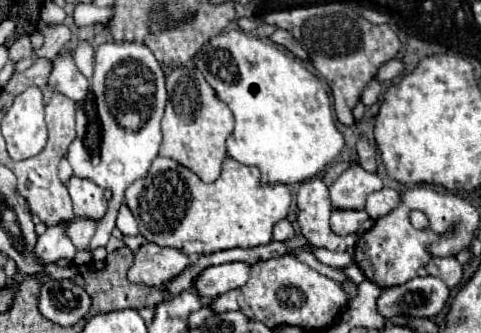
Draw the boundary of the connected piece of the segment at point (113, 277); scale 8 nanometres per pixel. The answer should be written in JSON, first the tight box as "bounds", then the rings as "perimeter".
{"bounds":[46,247,168,315],"perimeter":[[[122,247],[122,249],[116,249],[112,251],[112,261],[106,265],[104,271],[92,271],[90,265],[68,265],[68,267],[58,267],[56,263],[50,263],[46,265],[46,273],[50,273],[50,277],[62,281],[62,279],[72,279],[76,285],[84,287],[84,291],[90,295],[92,299],[92,309],[90,309],[90,315],[96,315],[96,313],[110,313],[110,311],[120,311],[120,309],[144,309],[144,307],[156,307],[158,303],[162,303],[168,293],[160,287],[148,287],[148,285],[136,285],[136,283],[130,283],[126,279],[126,271],[130,269],[132,265],[132,251],[128,247]]]}

